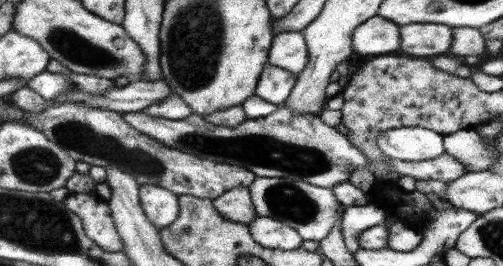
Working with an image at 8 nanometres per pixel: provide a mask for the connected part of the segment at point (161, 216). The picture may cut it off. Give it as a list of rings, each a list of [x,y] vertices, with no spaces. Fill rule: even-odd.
[[[158,185],[139,186],[139,200],[147,218],[157,227],[168,227],[180,211],[180,197]]]

